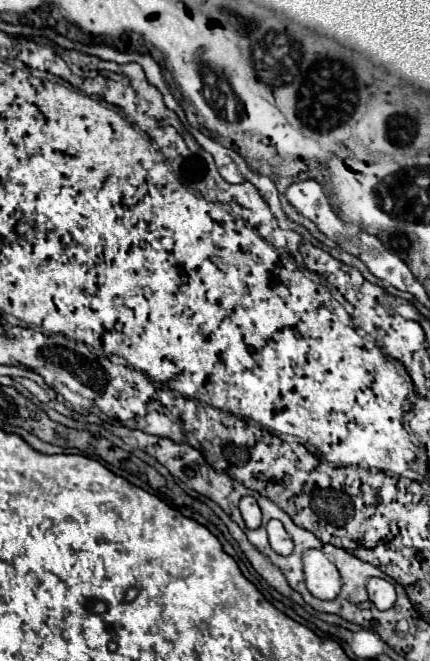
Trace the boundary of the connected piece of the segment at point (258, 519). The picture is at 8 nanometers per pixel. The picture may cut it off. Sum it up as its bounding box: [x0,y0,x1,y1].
[240,496,262,528]

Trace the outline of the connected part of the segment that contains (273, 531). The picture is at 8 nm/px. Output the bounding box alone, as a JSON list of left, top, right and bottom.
[266,520,294,556]

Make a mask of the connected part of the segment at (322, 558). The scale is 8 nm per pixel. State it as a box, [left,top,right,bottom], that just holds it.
[304,550,342,600]

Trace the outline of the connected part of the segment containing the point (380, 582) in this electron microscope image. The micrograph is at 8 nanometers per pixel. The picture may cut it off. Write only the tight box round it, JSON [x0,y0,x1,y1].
[366,578,396,610]

